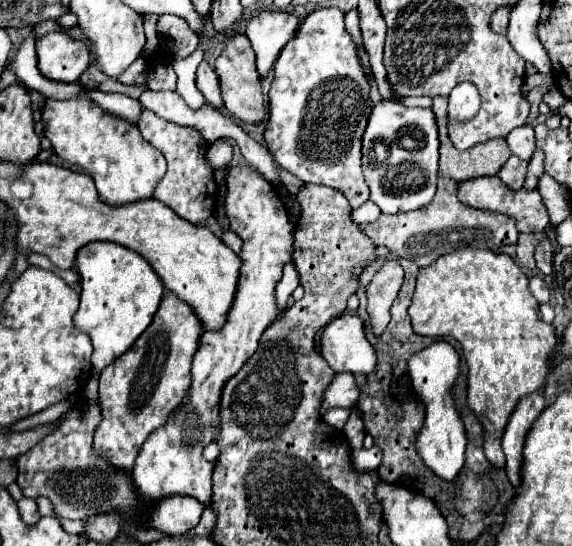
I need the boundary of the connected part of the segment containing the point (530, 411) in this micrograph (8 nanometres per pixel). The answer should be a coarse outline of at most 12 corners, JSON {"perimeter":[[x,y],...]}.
{"perimeter":[[535,391],[517,403],[503,433],[511,485],[521,483],[525,435],[545,409]]}

